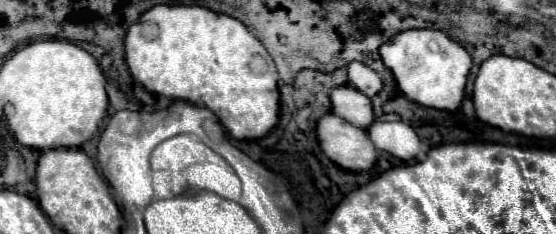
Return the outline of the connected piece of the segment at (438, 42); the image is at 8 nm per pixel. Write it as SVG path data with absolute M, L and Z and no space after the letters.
M405 30L393 36L379 48L383 64L395 74L403 96L427 108L457 110L463 102L467 74L471 70L471 56L463 46L451 40L441 30Z

